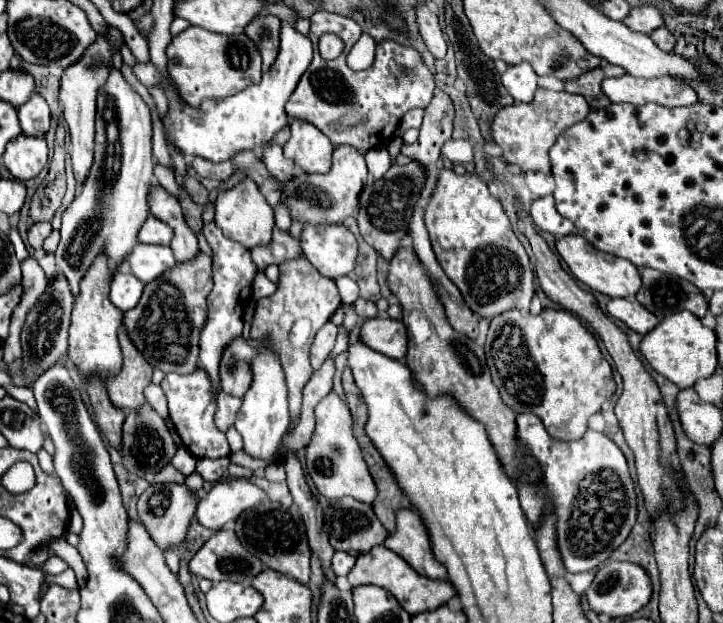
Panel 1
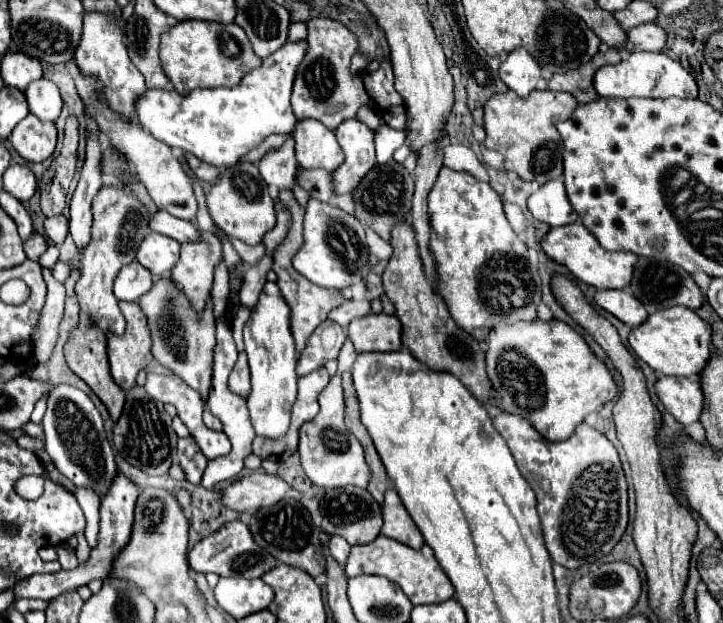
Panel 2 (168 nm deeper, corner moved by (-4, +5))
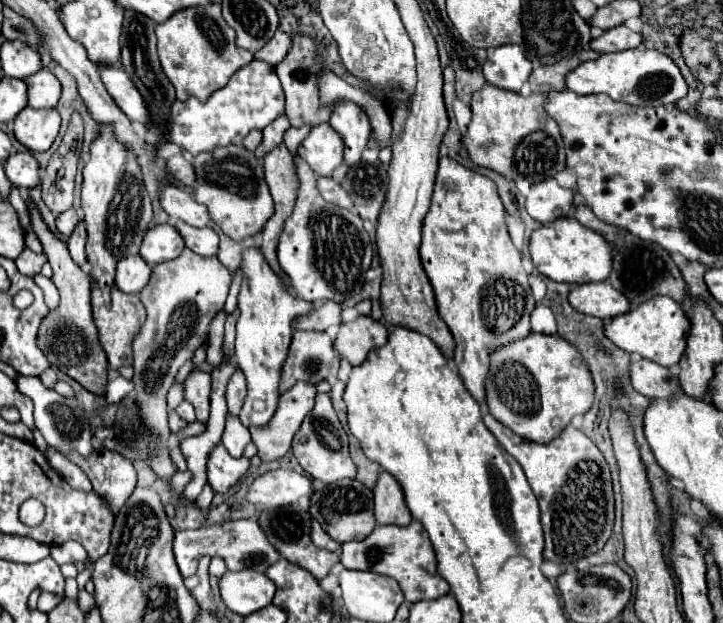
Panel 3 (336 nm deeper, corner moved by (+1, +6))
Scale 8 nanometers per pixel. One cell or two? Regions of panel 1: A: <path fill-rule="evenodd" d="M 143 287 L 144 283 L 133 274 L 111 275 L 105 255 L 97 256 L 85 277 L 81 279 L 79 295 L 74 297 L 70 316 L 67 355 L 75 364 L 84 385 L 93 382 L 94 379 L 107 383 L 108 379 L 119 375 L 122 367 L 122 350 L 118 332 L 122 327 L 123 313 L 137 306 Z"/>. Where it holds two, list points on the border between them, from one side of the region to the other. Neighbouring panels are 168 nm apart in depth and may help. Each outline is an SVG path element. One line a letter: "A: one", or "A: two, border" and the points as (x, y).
A: two, border (112, 275), (108, 298), (123, 312)

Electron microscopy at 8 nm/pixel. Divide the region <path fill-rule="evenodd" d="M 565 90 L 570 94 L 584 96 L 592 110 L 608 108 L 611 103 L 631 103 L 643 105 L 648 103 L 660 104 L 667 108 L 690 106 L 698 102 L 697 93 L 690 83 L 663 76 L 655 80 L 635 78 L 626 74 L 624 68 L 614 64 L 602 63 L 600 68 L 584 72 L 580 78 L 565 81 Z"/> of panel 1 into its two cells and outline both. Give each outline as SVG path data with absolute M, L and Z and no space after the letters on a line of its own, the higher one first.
M603 62L600 68L584 72L580 78L565 81L564 89L570 94L584 96L592 110L608 108L612 102L601 88L603 80L620 78L625 75L624 68Z
M626 74L620 78L603 80L601 88L612 103L654 103L675 108L698 102L697 93L690 83L671 79L670 76L646 80Z

